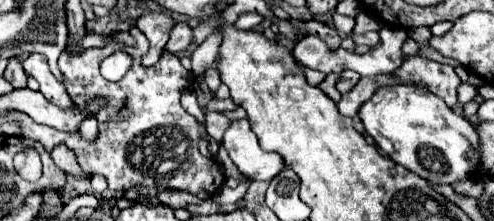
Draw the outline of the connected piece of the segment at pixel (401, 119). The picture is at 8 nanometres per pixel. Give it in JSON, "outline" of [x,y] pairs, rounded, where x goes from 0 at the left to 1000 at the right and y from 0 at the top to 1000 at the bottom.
{"outline":[[[830,380],[765,398],[757,434],[729,480],[725,525],[773,688],[789,706],[810,697],[810,715],[794,724],[850,805],[919,833],[923,814],[947,805],[968,760],[968,606],[960,570],[870,407],[846,407]]]}

